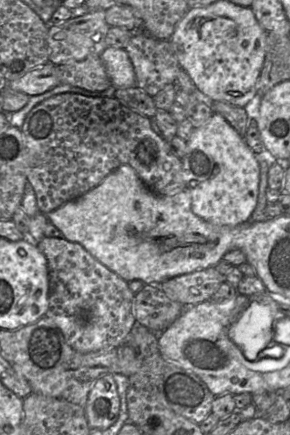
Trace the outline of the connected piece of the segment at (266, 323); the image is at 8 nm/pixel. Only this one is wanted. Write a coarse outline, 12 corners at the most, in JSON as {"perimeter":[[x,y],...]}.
{"perimeter":[[251,302],[228,336],[255,361],[271,343],[274,311]]}

